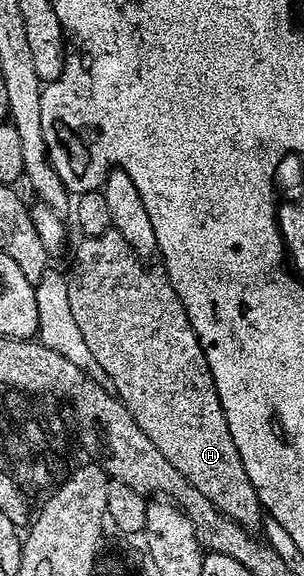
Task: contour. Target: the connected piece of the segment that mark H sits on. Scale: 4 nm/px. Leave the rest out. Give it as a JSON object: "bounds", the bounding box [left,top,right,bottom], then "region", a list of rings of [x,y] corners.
{"bounds":[67,229,262,532],"region":[[[108,229],[101,235],[93,238],[84,236],[80,240],[81,242],[76,246],[76,255],[72,258],[72,272],[70,271],[67,275],[70,307],[75,323],[78,324],[79,331],[82,332],[82,337],[86,340],[91,354],[99,364],[102,364],[103,370],[110,374],[116,389],[116,397],[130,412],[130,416],[134,416],[138,428],[142,428],[142,432],[146,432],[146,436],[150,436],[154,448],[158,448],[158,452],[162,452],[162,456],[166,456],[166,460],[170,460],[170,464],[174,464],[174,468],[178,468],[178,472],[182,472],[182,476],[186,476],[188,483],[194,488],[198,488],[198,492],[202,492],[202,496],[206,496],[206,500],[210,500],[210,504],[214,504],[214,508],[218,512],[230,516],[230,520],[234,520],[242,528],[253,532],[259,531],[262,526],[262,507],[254,492],[254,484],[250,484],[250,476],[246,476],[246,468],[242,468],[242,456],[238,456],[238,448],[234,448],[234,436],[230,436],[230,424],[226,424],[226,412],[222,412],[222,404],[218,400],[210,364],[206,364],[206,356],[202,352],[198,336],[186,316],[186,308],[182,304],[182,300],[178,300],[178,292],[174,292],[174,288],[170,284],[168,275],[164,273],[163,269],[156,267],[155,270],[154,267],[148,266],[152,264],[146,264],[145,259],[141,258],[139,254],[133,254],[130,244],[116,230]]]}

